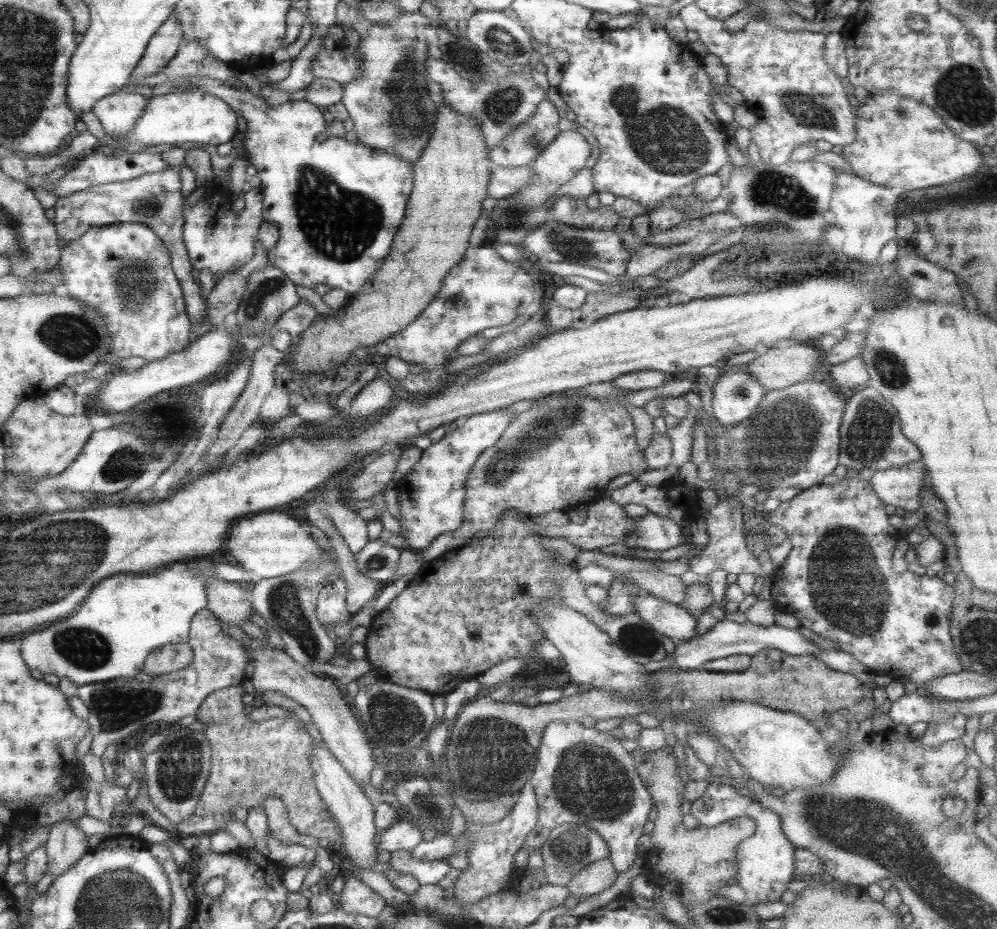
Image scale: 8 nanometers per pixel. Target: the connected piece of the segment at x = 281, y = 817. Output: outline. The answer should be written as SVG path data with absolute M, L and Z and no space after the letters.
M267 796L261 804L266 815L265 821L270 836L281 844L301 844L305 848L315 850L320 844L313 837L298 834L293 826L289 825L283 802L275 796Z

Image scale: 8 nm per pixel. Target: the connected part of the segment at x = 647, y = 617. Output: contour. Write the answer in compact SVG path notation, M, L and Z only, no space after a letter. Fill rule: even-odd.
M639 590L633 599L633 606L635 614L661 636L667 636L674 642L689 641L695 636L697 618L691 618L689 612L679 605Z

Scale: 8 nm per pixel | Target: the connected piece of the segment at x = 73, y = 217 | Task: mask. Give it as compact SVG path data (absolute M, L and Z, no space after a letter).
M165 167L161 172L142 174L137 178L125 182L110 182L95 184L83 188L67 197L59 198L53 209L52 224L56 236L65 243L72 242L85 232L96 230L119 223L135 223L147 226L168 250L170 268L177 278L182 290L183 306L186 316L192 326L195 322L205 324L205 300L197 283L191 276L191 266L182 244L183 227L183 196L181 196L179 182L179 167Z

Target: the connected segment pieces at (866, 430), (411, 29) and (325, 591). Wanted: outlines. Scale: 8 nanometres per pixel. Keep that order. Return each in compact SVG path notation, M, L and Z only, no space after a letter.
M863 386L848 394L847 403L845 403L845 409L843 409L843 416L839 425L838 464L845 466L849 472L858 474L865 468L873 470L873 472L882 471L917 460L920 460L919 449L899 432L899 422L897 422L895 410L881 398L881 395L876 390L864 388Z
M418 10L384 23L372 23L359 16L351 16L349 21L360 38L356 50L361 71L342 86L340 103L353 124L355 141L399 156L411 165L425 148L435 121L436 105L427 95L428 82L423 73L428 56L423 32L430 27L429 21Z
M338 576L319 589L314 612L324 627L337 622L345 623L351 617L345 609L345 595L345 583Z

